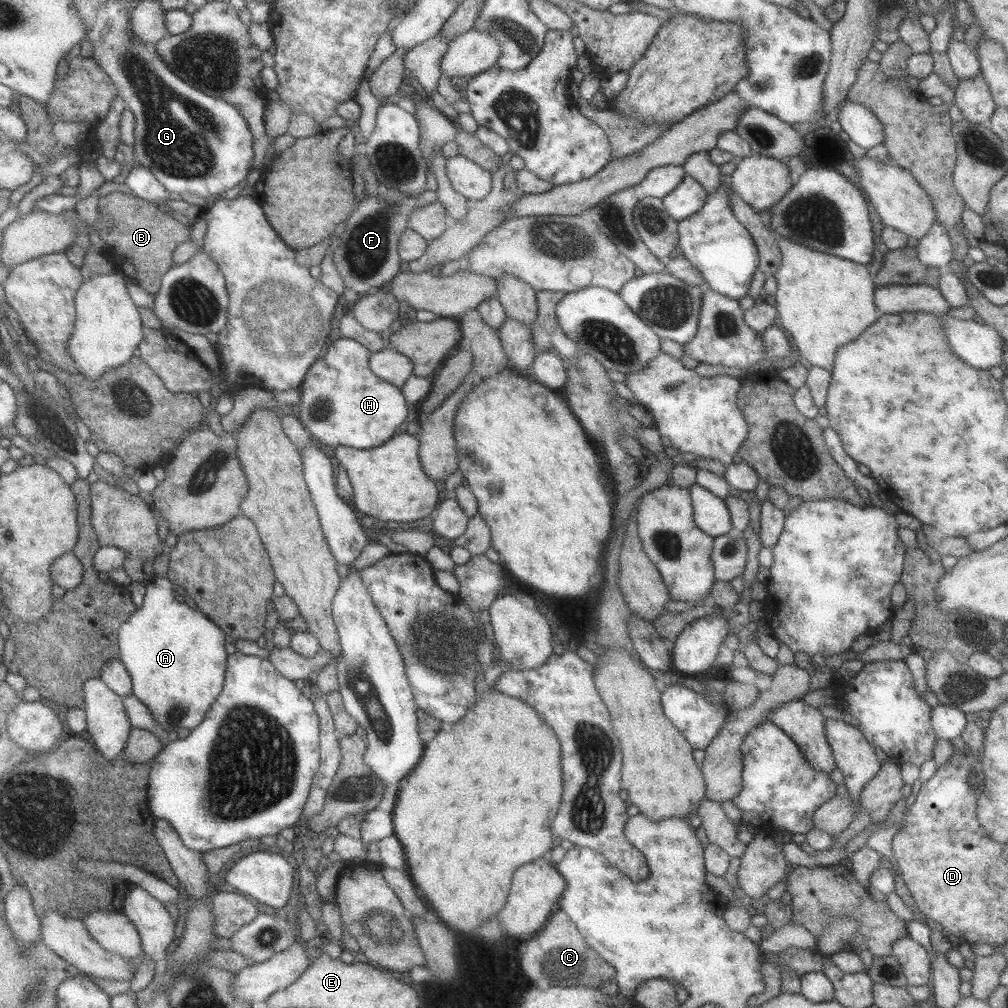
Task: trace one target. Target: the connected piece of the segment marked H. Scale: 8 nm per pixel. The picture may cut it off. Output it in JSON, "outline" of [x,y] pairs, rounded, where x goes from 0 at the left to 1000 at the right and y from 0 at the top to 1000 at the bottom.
{"outline":[[[338,333],[324,341],[323,351],[308,362],[308,367],[296,384],[299,388],[299,397],[294,404],[297,416],[309,431],[309,435],[321,444],[325,445],[327,442],[371,444],[395,431],[403,420],[407,400],[399,391],[398,385],[375,375],[370,370],[366,362],[368,350],[358,339]]]}

